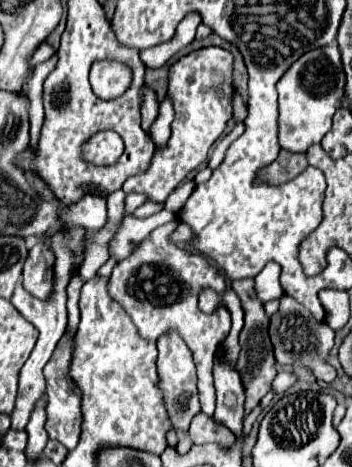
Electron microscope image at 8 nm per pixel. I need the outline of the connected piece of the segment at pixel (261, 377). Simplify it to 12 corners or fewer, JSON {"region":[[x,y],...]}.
{"region":[[253,278],[235,280],[245,310],[237,370],[249,414],[277,376],[269,316]]}

